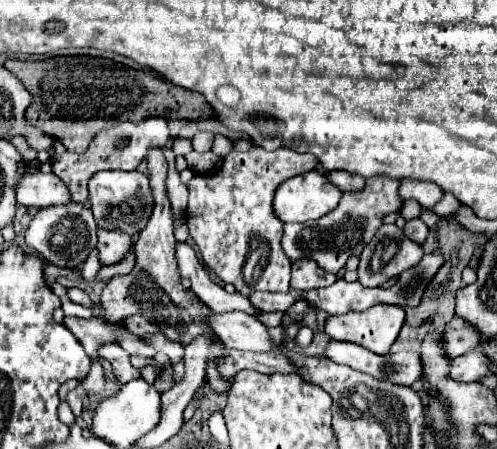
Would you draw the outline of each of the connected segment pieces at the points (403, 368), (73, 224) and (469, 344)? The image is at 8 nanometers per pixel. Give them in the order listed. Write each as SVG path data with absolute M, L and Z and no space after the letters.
M330 341L326 349L326 357L338 365L348 365L356 371L368 373L374 379L384 379L396 385L406 385L406 387L412 387L422 375L418 351L378 355L352 343Z
M68 203L68 205L52 205L40 209L32 219L26 231L26 243L48 263L58 267L78 267L86 261L86 255L96 247L98 225L94 223L94 215L90 207L84 203Z
M464 323L462 329L454 329L454 327L446 327L446 349L450 353L450 357L458 357L470 349L474 349L480 341L478 331L474 331L474 327L470 327L470 323Z

